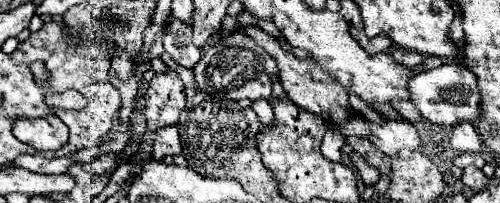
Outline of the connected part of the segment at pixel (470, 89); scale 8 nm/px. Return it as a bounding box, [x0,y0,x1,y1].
[408,63,480,125]

